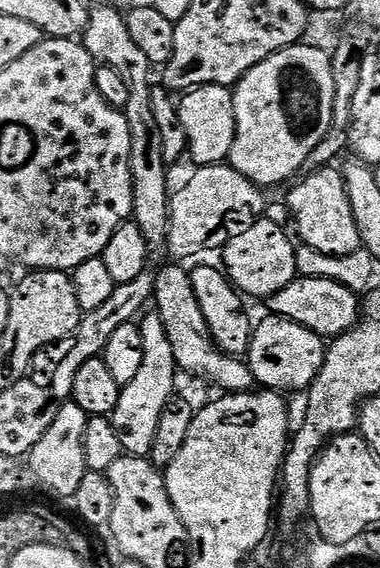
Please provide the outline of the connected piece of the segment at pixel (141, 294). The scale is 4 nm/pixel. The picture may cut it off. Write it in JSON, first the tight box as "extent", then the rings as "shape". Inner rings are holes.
{"extent":[52,269,156,401],"shape":[[[147,269],[132,279],[131,283],[115,286],[111,298],[109,298],[103,306],[83,316],[81,323],[78,325],[78,330],[72,339],[72,347],[57,363],[52,373],[52,391],[55,397],[58,398],[56,400],[64,401],[70,397],[72,384],[75,383],[76,374],[80,367],[82,367],[88,359],[101,356],[105,352],[108,339],[112,337],[116,328],[133,322],[143,312],[142,307],[146,303],[148,305],[154,296],[155,281],[156,271]]]}

